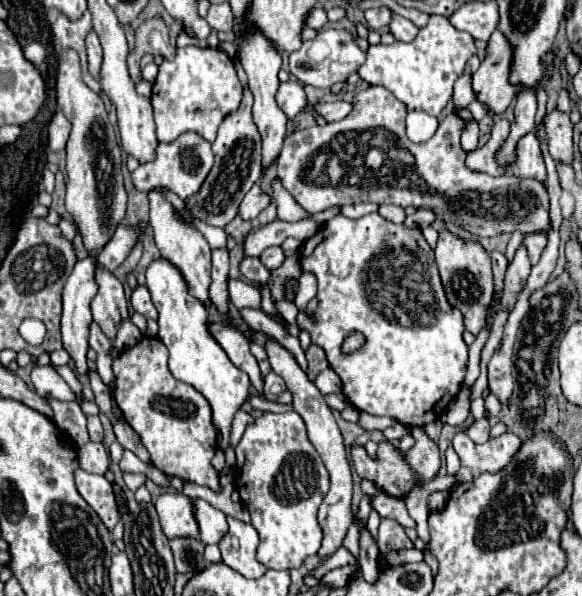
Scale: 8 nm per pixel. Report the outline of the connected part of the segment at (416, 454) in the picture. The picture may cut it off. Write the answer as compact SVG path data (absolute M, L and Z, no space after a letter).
M413 427L413 437L415 437L415 445L399 457L399 449L395 445L391 445L389 441L381 441L377 445L377 457L369 457L363 445L353 445L351 447L351 459L353 459L353 467L355 473L361 479L369 479L373 481L379 489L383 489L387 495L403 499L409 495L409 491L413 489L413 485L417 483L417 479L421 481L431 481L435 479L439 467L441 467L441 459L439 459L439 449L437 445L423 433L421 427Z

